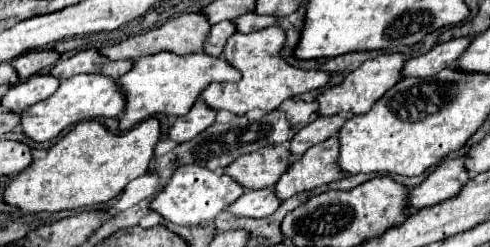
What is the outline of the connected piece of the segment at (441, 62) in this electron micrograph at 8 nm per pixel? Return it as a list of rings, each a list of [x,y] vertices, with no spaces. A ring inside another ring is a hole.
[[[458,37],[458,39],[450,39],[446,43],[438,43],[434,49],[430,49],[428,53],[420,55],[420,57],[412,57],[404,69],[402,69],[402,77],[430,77],[446,67],[452,67],[454,61],[458,61],[458,57],[462,57],[466,45],[470,45],[474,37]]]

